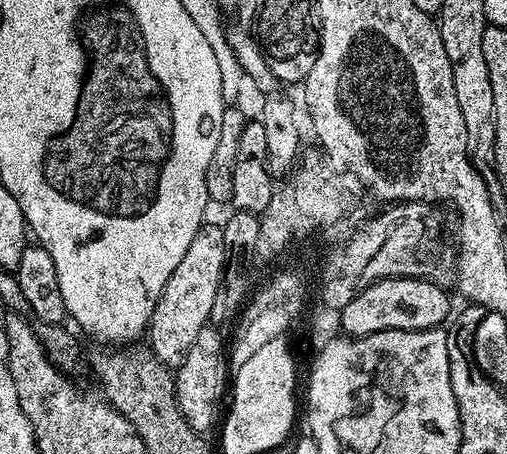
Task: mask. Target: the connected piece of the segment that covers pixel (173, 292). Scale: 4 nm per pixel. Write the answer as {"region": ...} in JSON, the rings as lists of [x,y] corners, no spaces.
{"region":[[[205,223],[198,234],[194,234],[194,242],[190,242],[174,274],[170,274],[170,282],[166,282],[148,323],[146,343],[168,369],[180,367],[190,346],[194,346],[194,338],[198,338],[198,330],[209,327],[214,310],[214,294],[218,294],[218,286],[224,278],[225,263],[223,227],[219,223]]]}

